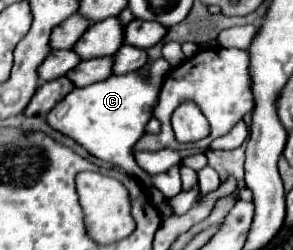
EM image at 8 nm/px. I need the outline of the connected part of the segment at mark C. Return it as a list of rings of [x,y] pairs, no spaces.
[[[164,58],[152,60],[146,72],[148,74],[136,70],[136,72],[128,72],[126,76],[110,76],[110,80],[94,82],[84,88],[74,88],[58,106],[54,106],[54,110],[50,110],[48,124],[60,130],[62,134],[74,138],[96,158],[120,166],[130,176],[138,178],[142,184],[158,188],[166,198],[174,198],[176,194],[182,192],[182,182],[178,174],[180,164],[176,164],[168,172],[150,176],[136,164],[132,156],[132,146],[144,136],[144,128],[152,118],[152,110],[158,102],[162,80],[170,72],[170,64]]]

